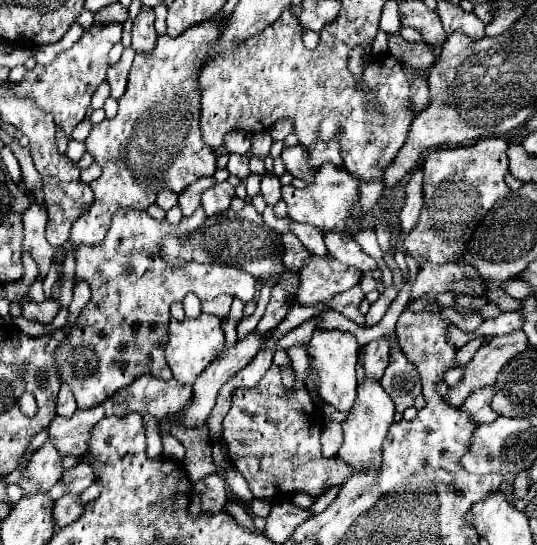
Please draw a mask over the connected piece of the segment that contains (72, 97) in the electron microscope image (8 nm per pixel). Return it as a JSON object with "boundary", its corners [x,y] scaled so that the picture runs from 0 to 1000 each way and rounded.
{"boundary":[[[223,42],[171,46],[164,57],[153,61],[153,68],[138,79],[134,90],[112,97],[93,119],[67,119],[63,127],[56,127],[45,138],[45,145],[34,160],[34,171],[56,174],[86,207],[97,207],[104,229],[119,240],[123,255],[134,255],[138,233],[160,211],[171,171],[197,145],[201,94],[223,72],[227,72],[227,46]]]}

